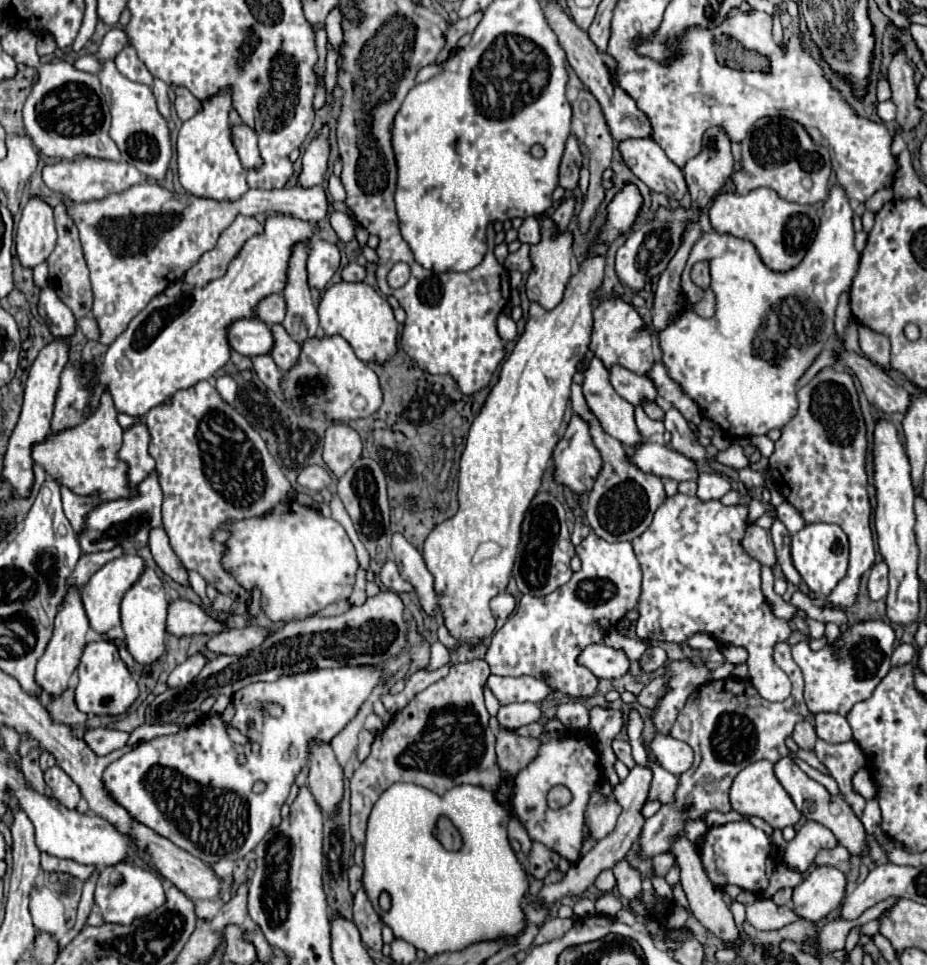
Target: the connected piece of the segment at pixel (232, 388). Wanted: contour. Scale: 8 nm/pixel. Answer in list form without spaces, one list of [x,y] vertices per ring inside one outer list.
[[[223,375],[223,377],[217,379],[217,385],[215,387],[217,387],[219,395],[223,397],[223,401],[227,401],[229,405],[233,405],[235,395],[237,395],[237,383],[229,375]]]

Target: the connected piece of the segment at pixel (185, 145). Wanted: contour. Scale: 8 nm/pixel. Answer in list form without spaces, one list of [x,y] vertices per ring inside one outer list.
[[[221,89],[201,103],[201,111],[183,123],[177,137],[177,165],[179,165],[179,181],[187,193],[197,197],[211,199],[239,199],[247,193],[245,169],[239,161],[231,139],[231,123],[229,111],[231,105],[231,89]]]

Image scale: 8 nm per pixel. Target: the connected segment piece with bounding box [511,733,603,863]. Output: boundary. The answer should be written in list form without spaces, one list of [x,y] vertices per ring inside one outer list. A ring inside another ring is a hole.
[[[567,733],[553,739],[543,737],[539,745],[539,755],[535,757],[535,761],[531,761],[531,765],[527,765],[515,775],[511,811],[527,829],[531,841],[539,841],[547,845],[551,851],[559,853],[569,863],[575,863],[579,859],[581,845],[583,845],[587,801],[589,801],[591,789],[599,783],[601,775],[603,775],[603,769],[601,769],[599,753],[595,753],[587,737],[581,737],[581,735],[569,737]],[[551,761],[557,761],[561,765],[551,765]],[[555,785],[565,785],[573,795],[573,801],[557,811],[549,809],[545,803],[547,791]]]

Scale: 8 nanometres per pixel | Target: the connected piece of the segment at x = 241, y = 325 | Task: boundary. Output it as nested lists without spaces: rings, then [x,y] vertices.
[[[239,319],[239,321],[235,321],[235,323],[229,327],[229,343],[231,343],[231,347],[233,347],[237,353],[241,353],[241,355],[245,355],[245,357],[259,357],[259,355],[271,353],[271,345],[273,345],[275,341],[273,341],[273,337],[271,337],[269,325],[265,325],[263,321],[259,321],[259,319]]]

